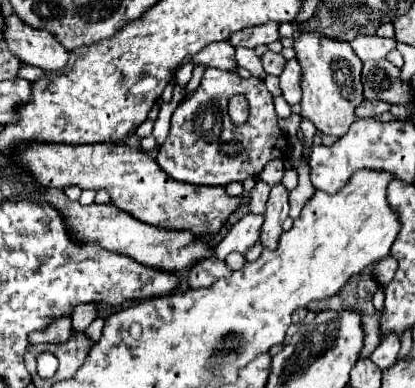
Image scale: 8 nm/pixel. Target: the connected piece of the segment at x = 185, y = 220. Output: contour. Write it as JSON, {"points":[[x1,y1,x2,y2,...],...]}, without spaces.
{"points":[[18,145,18,161,30,169,32,177,46,185,64,189,78,185,80,189,106,189,110,201,130,213,134,219,160,229,190,231,198,237,216,235,228,217,240,207,242,197,230,197,224,187,188,185,168,177,160,165,148,155,128,145]]}

